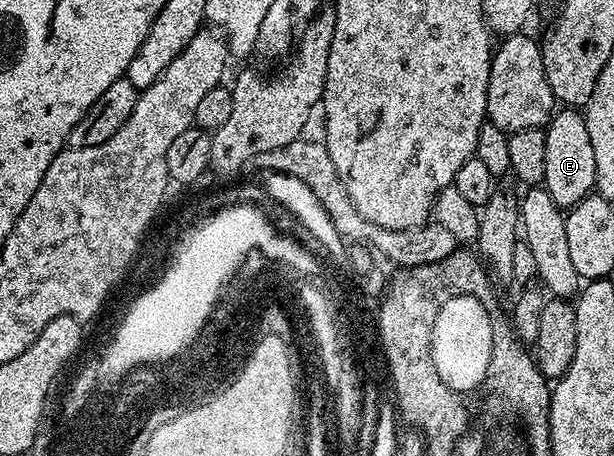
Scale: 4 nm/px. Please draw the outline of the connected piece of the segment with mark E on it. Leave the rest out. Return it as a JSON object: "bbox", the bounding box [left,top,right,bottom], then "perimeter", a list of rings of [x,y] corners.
{"bbox":[542,108,596,211],"perimeter":[[[561,108],[547,126],[546,175],[542,187],[550,195],[552,202],[565,211],[589,196],[596,188],[594,146],[590,143],[590,131],[586,131],[584,114],[575,108]]]}

